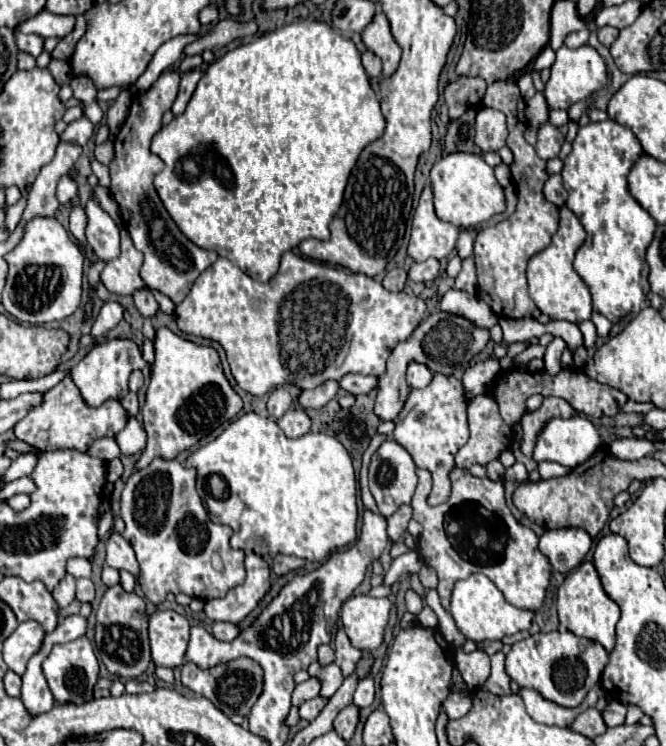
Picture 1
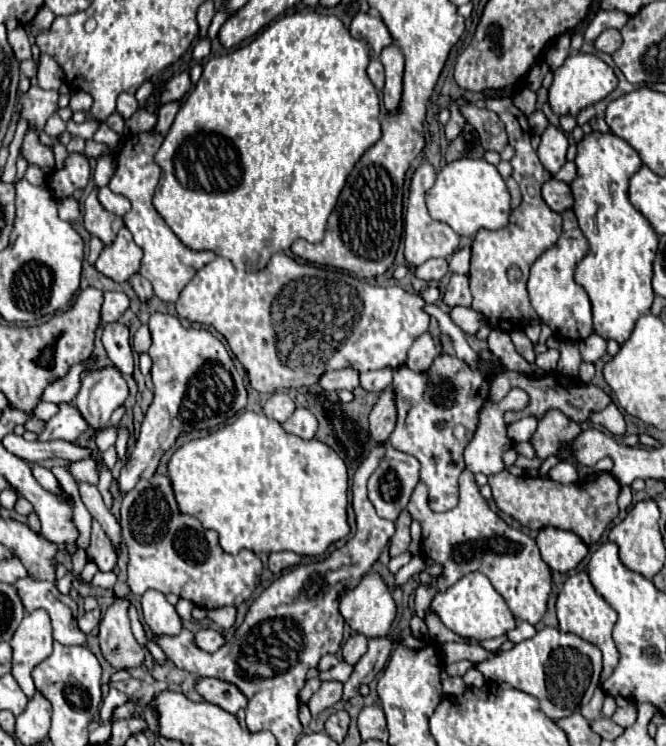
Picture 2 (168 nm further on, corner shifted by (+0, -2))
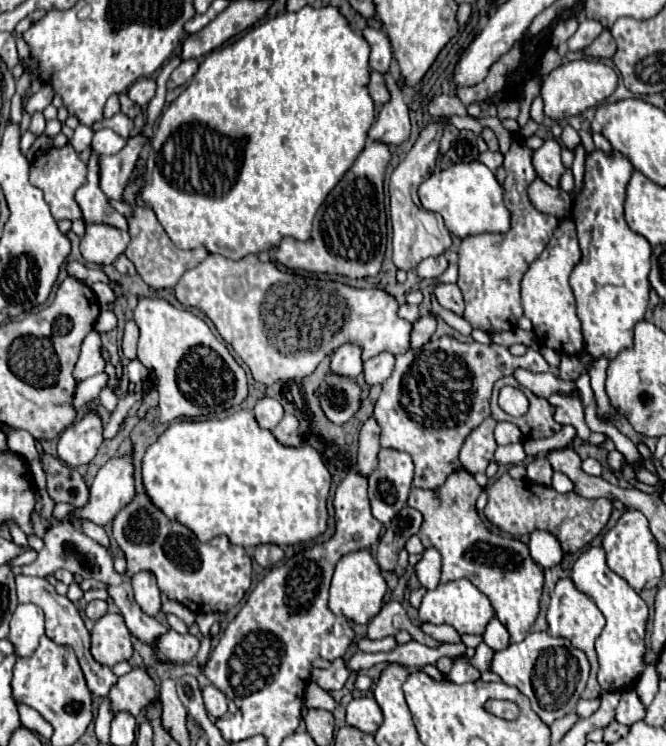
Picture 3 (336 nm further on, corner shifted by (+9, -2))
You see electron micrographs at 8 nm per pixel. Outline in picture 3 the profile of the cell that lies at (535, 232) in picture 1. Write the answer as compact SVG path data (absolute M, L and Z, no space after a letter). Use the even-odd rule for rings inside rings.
M514 137L510 151L504 155L504 205L510 211L510 231L508 233L482 233L464 237L458 251L458 287L466 301L464 319L474 329L482 329L486 333L510 331L516 327L516 321L522 317L520 305L520 279L526 273L528 265L544 251L550 241L552 231L558 227L558 219L544 215L534 209L528 199L528 185L536 179L536 171L532 167L532 151L524 143L522 137Z

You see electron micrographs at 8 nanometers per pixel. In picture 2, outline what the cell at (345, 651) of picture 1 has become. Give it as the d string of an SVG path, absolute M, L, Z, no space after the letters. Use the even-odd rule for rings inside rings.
M353 635L343 645L343 659L351 665L355 665L365 653L367 653L367 637L365 635Z

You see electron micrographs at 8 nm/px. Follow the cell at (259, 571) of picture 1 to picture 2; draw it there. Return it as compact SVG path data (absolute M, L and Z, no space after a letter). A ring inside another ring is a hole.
M219 607L219 609L211 609L207 611L207 617L217 623L221 629L231 629L235 623L235 607Z

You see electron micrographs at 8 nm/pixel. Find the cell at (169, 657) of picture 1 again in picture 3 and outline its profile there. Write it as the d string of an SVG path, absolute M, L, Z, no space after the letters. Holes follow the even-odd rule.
M146 571L136 573L132 579L132 587L134 587L134 599L140 605L140 609L146 615L156 617L160 613L162 603L160 603L160 591L158 591L154 575Z

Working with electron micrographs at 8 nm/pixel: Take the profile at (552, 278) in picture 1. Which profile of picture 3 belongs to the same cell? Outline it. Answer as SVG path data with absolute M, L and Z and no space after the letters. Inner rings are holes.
M570 217L562 219L542 255L528 267L522 279L522 307L524 315L532 321L534 333L540 345L552 347L562 355L578 355L584 347L582 323L576 315L576 303L568 285L570 271L580 261L580 247L576 239L576 227Z

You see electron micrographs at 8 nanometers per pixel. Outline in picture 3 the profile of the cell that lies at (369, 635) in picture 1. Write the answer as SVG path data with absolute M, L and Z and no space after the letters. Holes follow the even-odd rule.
M364 549L364 551L348 553L338 561L334 577L332 577L332 585L330 585L328 605L334 615L342 613L346 619L350 619L358 625L366 625L380 613L380 609L384 605L384 593L386 593L386 581L380 573L380 567L374 561L374 557L370 555L370 551Z

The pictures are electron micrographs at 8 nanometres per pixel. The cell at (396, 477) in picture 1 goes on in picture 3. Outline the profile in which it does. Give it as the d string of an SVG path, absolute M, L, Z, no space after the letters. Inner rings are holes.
M382 449L378 453L378 467L368 477L368 497L372 515L382 525L388 525L392 517L406 505L412 475L414 465L408 453L394 449Z

